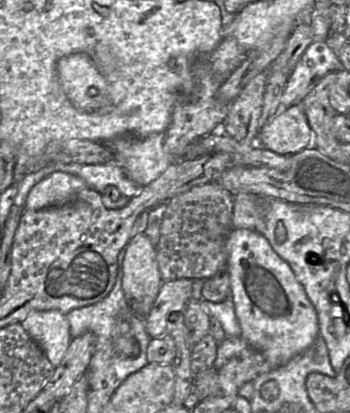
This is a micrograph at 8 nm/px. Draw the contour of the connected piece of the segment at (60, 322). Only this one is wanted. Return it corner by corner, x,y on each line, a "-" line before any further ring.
57,310
32,311
20,324
39,345
52,365
57,367
72,339
66,315

